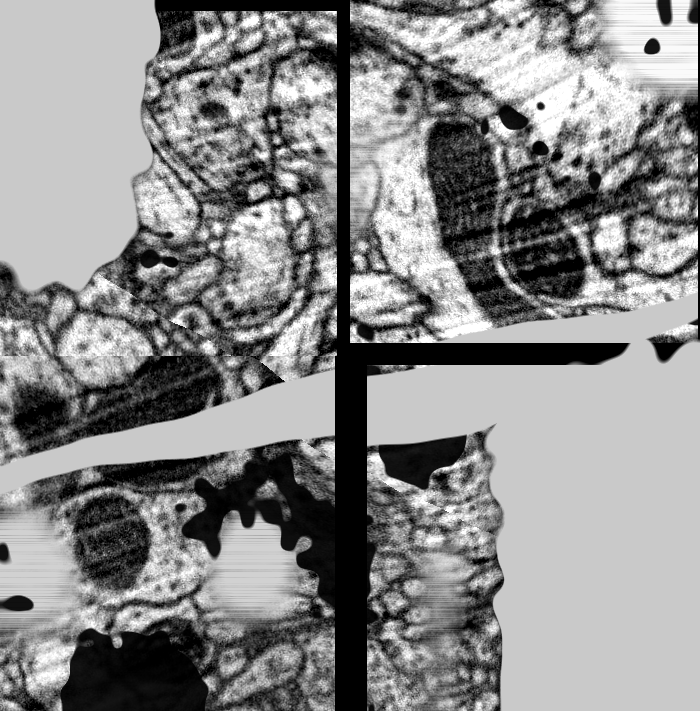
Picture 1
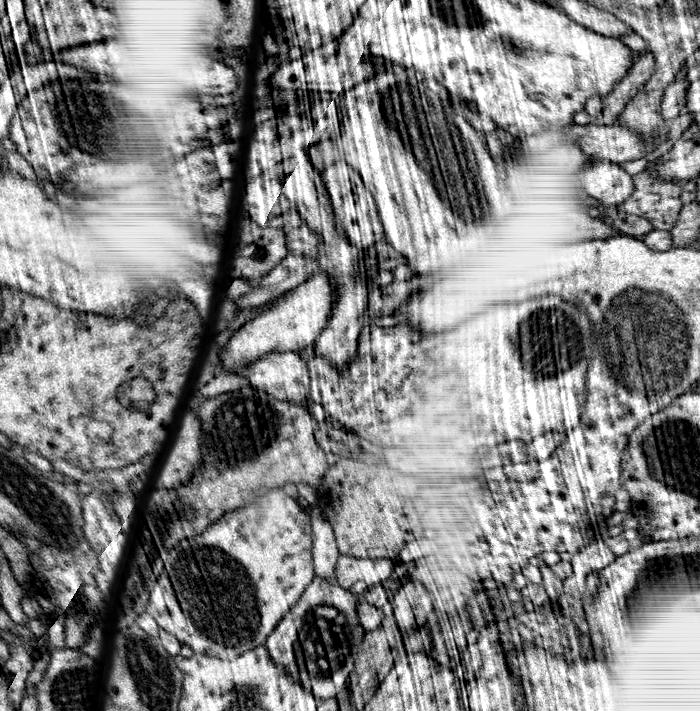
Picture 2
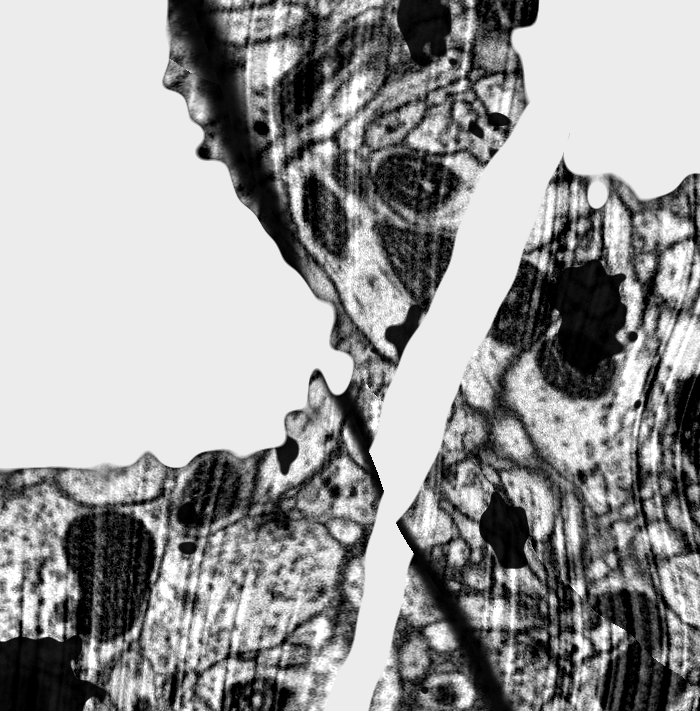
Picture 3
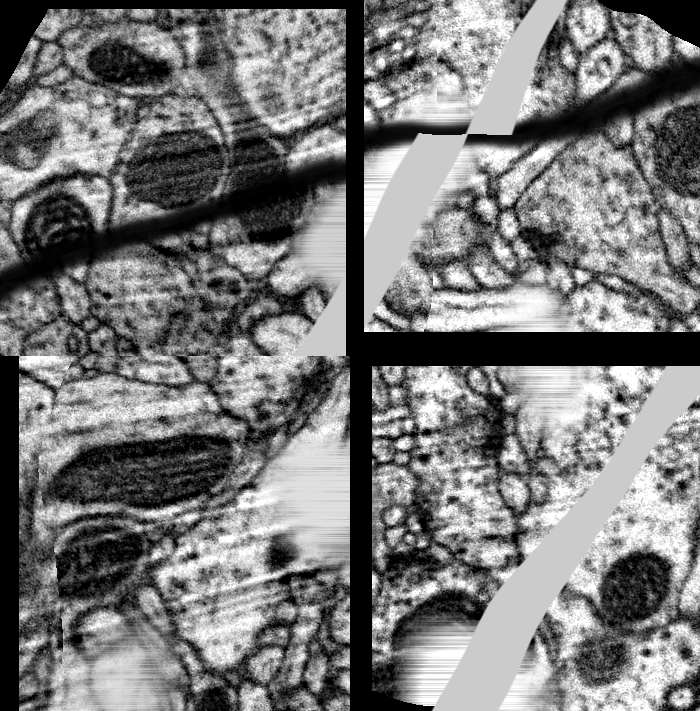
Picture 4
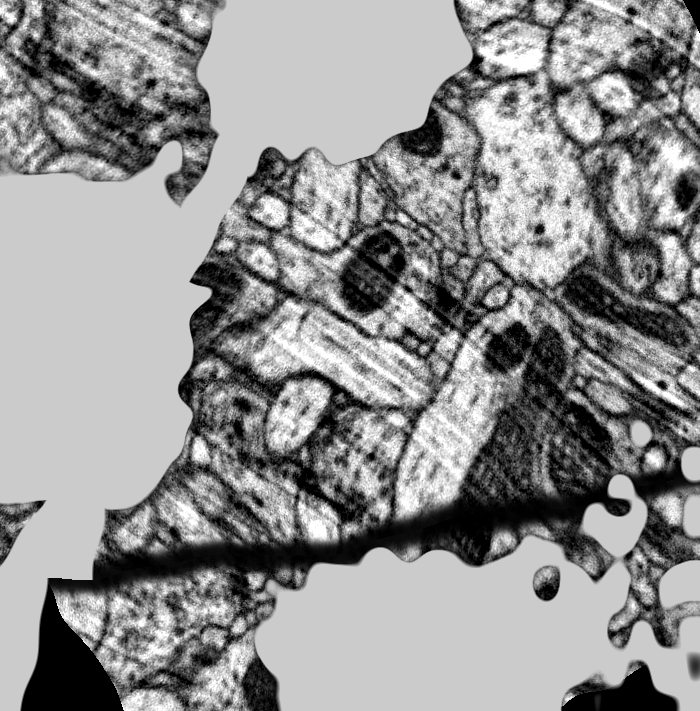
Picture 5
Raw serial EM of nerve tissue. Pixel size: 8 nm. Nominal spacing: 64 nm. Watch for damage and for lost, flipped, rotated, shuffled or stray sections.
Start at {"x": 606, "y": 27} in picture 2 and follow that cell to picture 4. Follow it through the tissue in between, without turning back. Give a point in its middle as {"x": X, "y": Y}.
{"x": 261, "y": 667}

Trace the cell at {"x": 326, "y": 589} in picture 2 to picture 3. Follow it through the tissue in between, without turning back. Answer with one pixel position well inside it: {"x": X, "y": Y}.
{"x": 248, "y": 699}

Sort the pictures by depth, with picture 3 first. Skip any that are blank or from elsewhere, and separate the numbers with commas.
3, 5, 1, 4, 2

